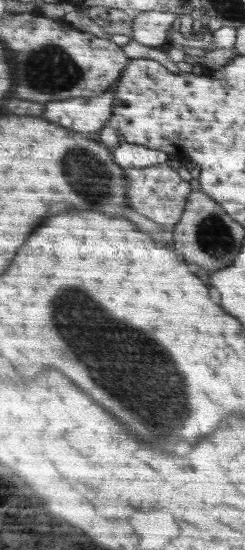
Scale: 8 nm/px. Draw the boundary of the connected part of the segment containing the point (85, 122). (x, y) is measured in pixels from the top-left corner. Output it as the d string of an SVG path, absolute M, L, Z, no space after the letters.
M114 85L91 99L81 97L81 99L53 101L45 105L43 117L51 123L59 123L67 129L73 129L85 137L97 139L113 117L115 95L117 89Z

